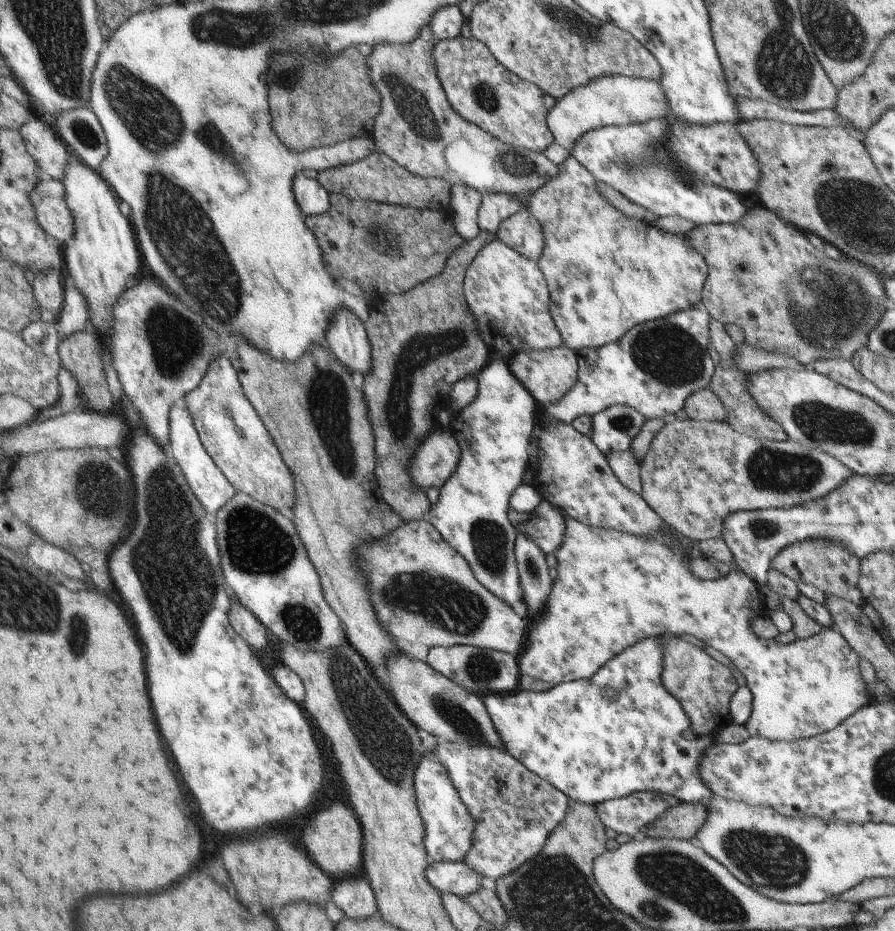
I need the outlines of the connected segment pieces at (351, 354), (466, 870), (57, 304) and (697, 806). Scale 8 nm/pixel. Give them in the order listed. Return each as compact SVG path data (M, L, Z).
M346 307L337 310L328 328L328 340L330 350L343 360L360 384L360 378L363 378L371 367L371 346L364 322Z
M466 861L430 862L427 869L429 883L441 894L454 893L465 897L485 886L485 877Z
M60 271L42 272L35 277L35 295L44 310L55 312L57 317L63 311L66 302L66 292L60 282Z
M678 802L645 828L645 836L692 841L706 817L707 808L702 802Z

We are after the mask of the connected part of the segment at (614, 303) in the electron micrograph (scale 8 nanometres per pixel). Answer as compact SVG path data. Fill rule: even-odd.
M570 156L564 162L557 165L558 172L548 183L544 183L536 191L529 193L526 210L541 224L544 237L544 246L541 257L536 263L546 272L546 280L550 280L549 292L554 292L554 320L558 320L558 328L562 328L562 340L569 349L577 352L589 348L600 348L607 344L624 338L632 328L640 323L653 322L656 319L664 319L668 315L692 309L701 303L704 288L709 278L709 265L703 254L690 244L685 235L675 235L664 232L653 223L638 220L636 217L625 215L618 207L615 207L597 187L595 176L576 157Z

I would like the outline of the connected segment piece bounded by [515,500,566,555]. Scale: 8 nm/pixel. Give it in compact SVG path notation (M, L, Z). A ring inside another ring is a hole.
M540 501L533 510L532 518L519 523L515 529L518 536L533 541L545 554L554 554L564 536L563 514L548 501Z

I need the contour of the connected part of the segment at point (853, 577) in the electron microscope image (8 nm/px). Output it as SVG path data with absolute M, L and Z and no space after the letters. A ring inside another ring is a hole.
M804 541L782 549L773 559L774 567L794 582L802 581L814 585L828 598L840 597L861 606L864 602L858 586L862 560L851 555L845 548L830 541Z

